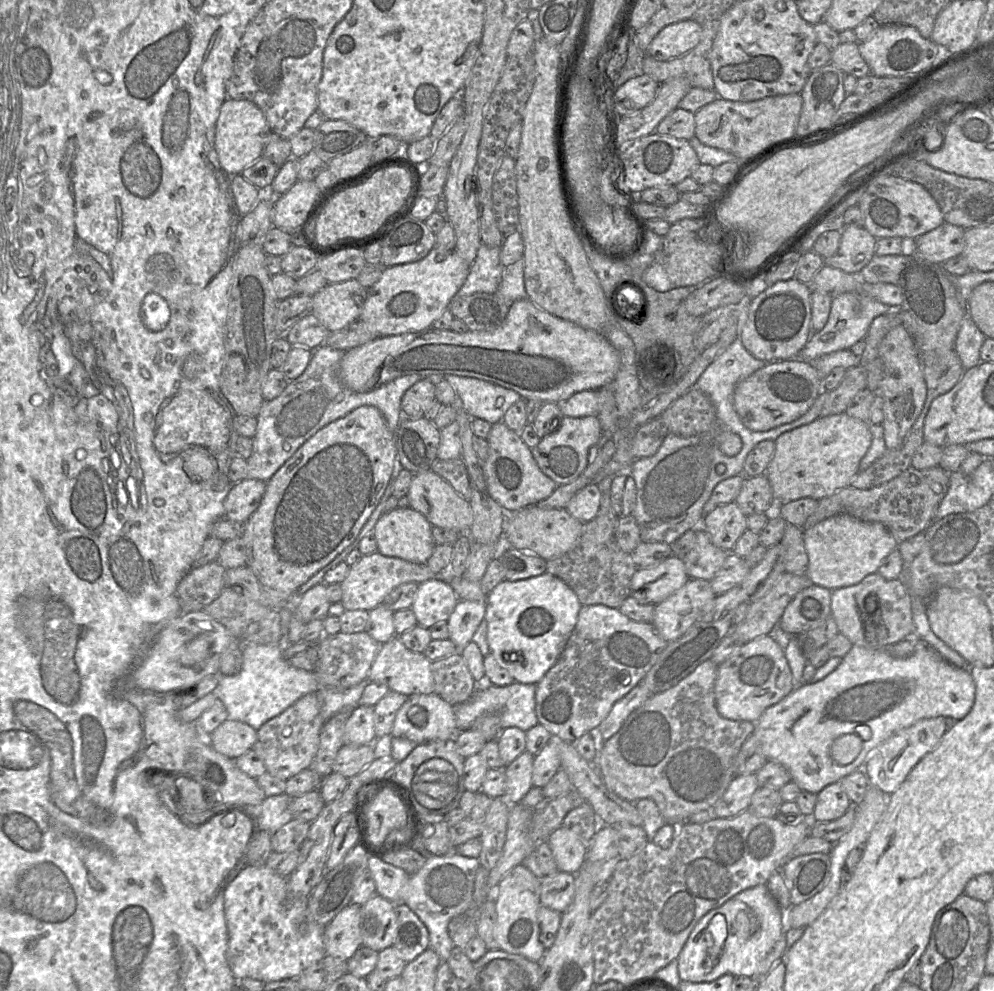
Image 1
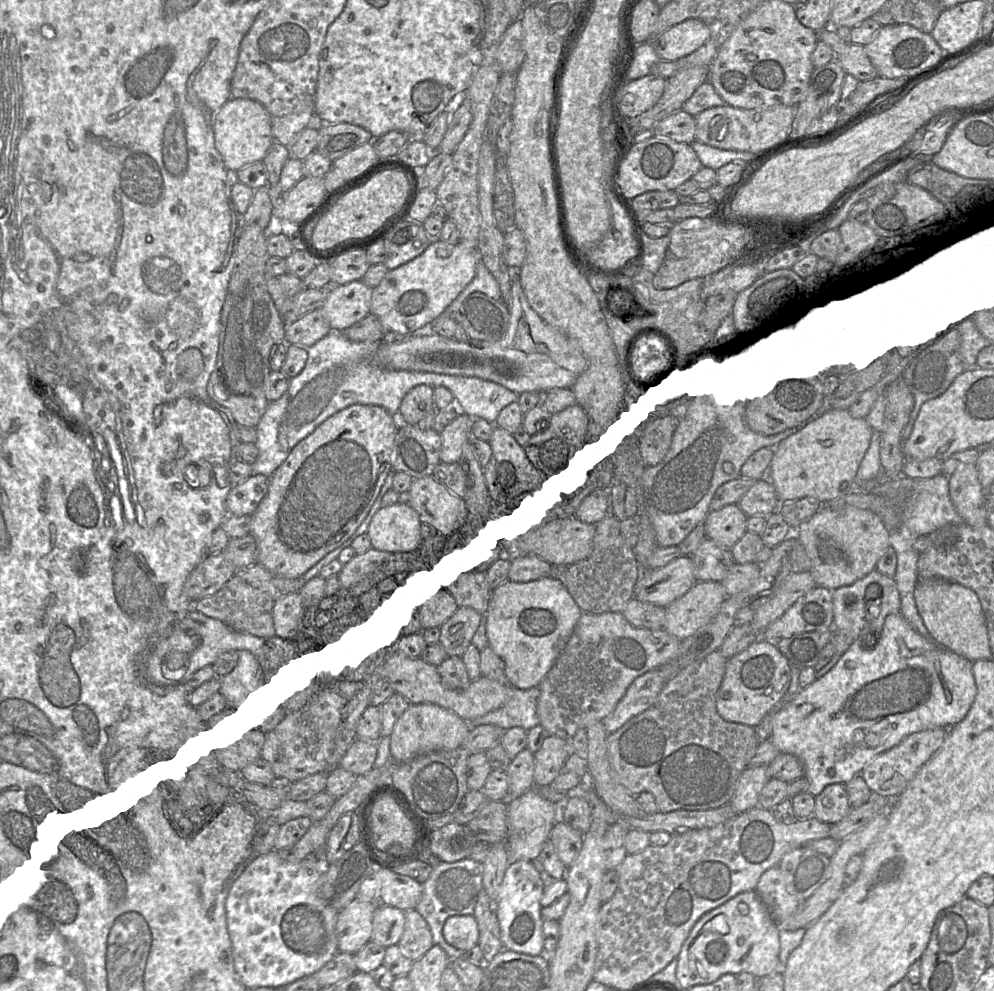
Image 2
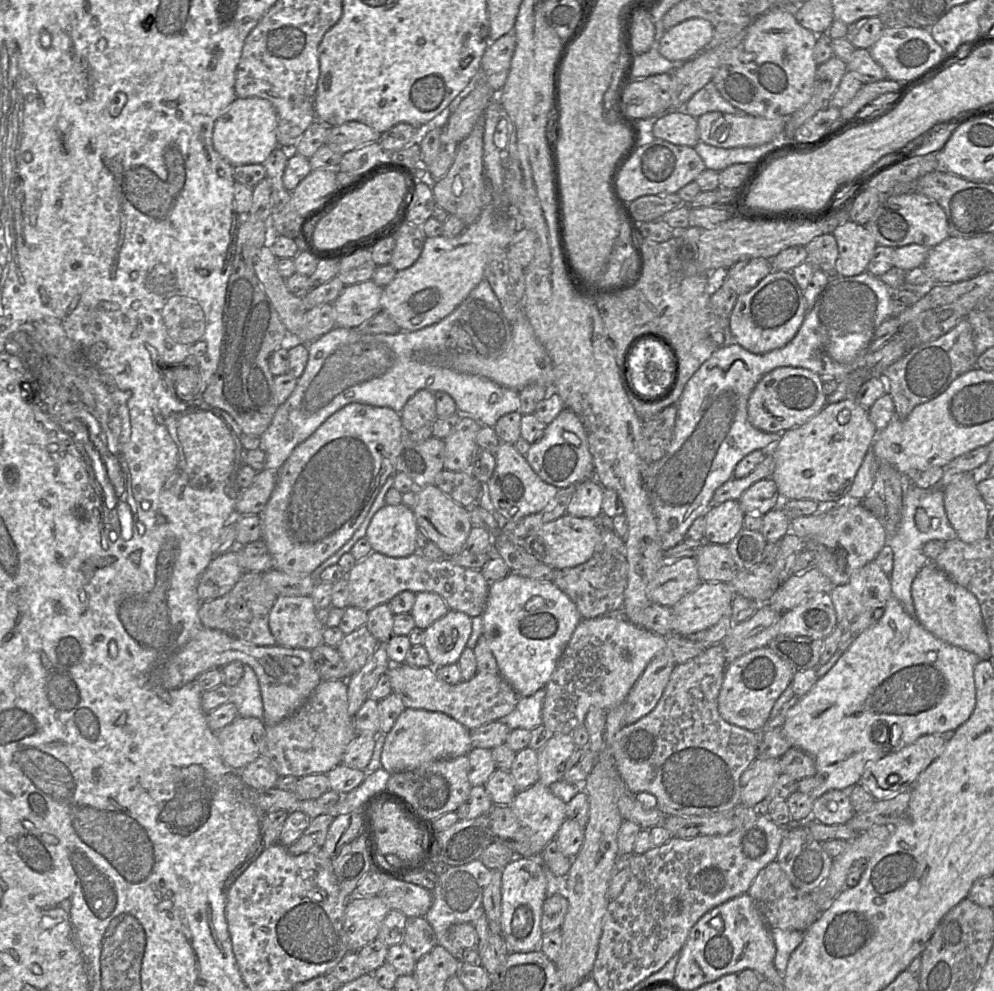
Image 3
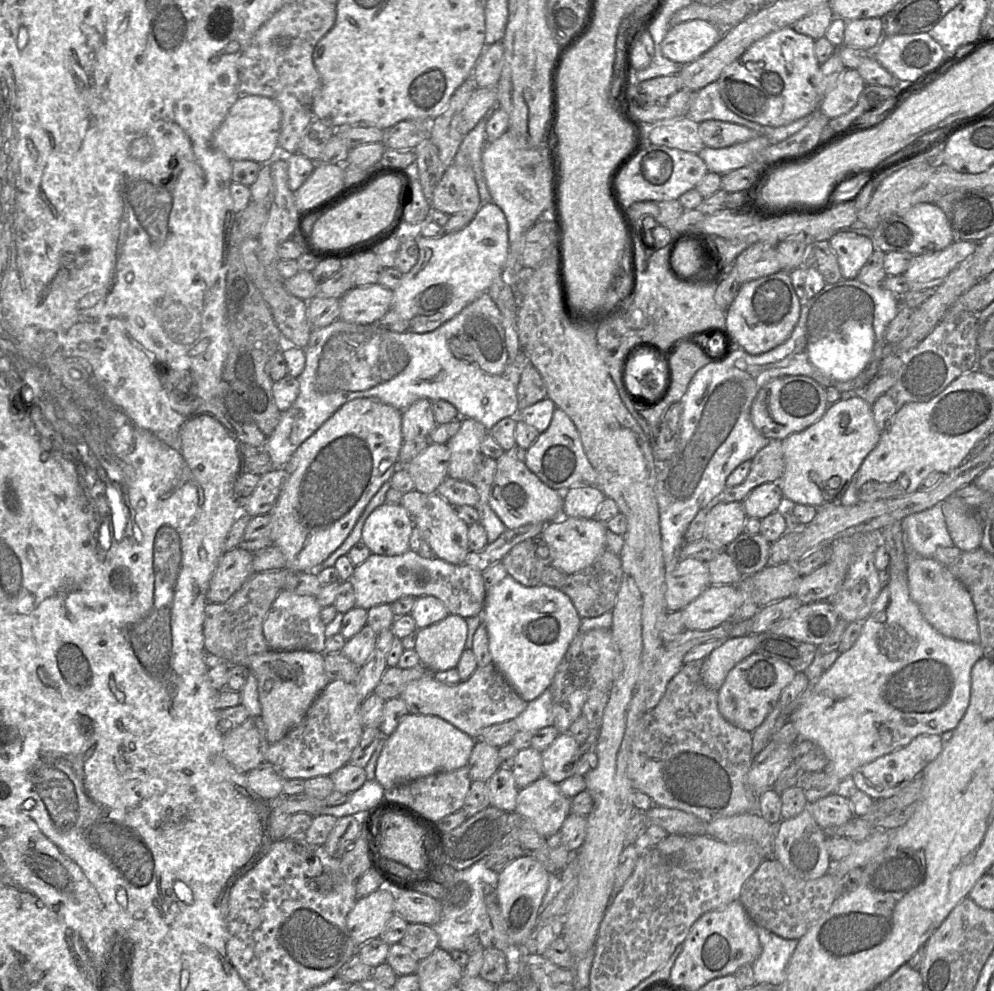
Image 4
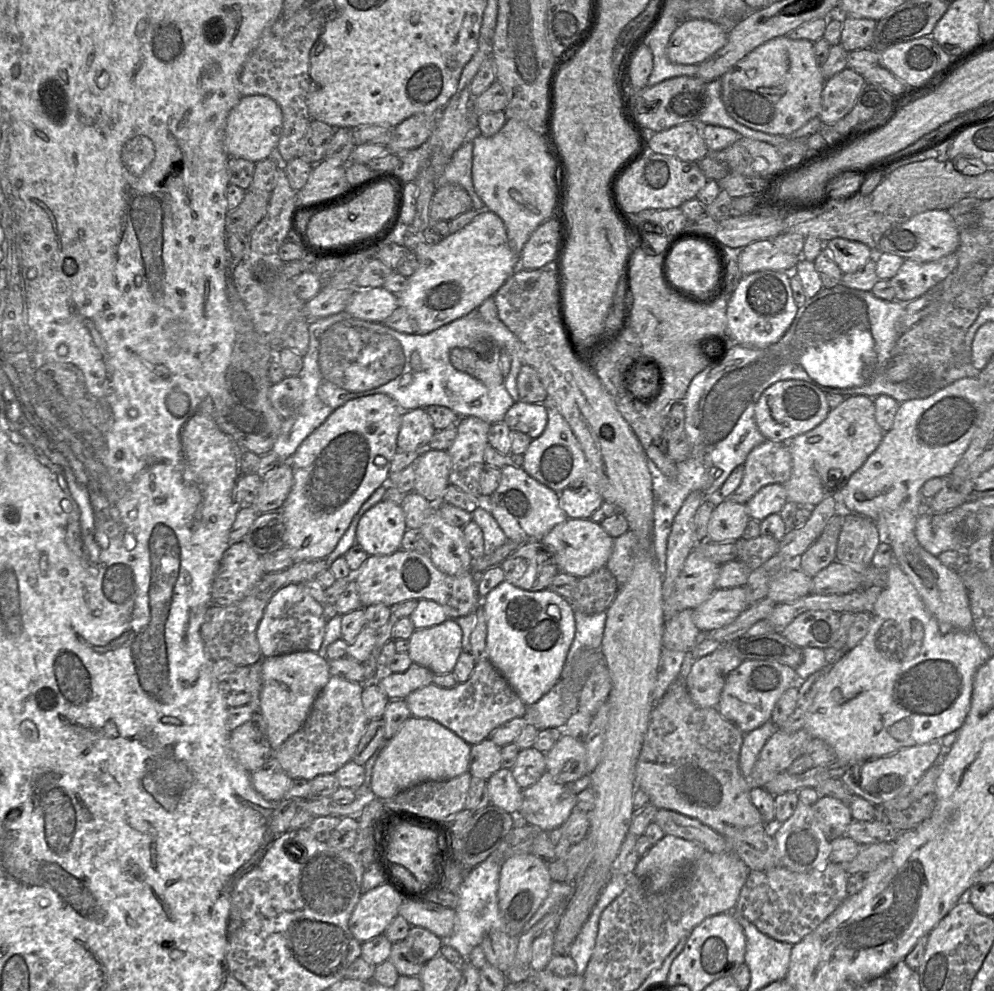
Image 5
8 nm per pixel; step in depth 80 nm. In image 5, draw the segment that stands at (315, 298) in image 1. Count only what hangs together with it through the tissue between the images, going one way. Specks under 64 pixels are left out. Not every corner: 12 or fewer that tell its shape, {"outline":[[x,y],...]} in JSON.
{"outline":[[384,287],[356,289],[345,311],[383,323],[397,307]]}

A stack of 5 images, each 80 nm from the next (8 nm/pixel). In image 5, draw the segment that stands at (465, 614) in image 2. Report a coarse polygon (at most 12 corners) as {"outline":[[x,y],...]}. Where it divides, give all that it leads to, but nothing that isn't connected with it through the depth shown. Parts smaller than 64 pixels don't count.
{"outline":[[452,618],[415,630],[407,651],[435,675],[453,672],[462,629]]}

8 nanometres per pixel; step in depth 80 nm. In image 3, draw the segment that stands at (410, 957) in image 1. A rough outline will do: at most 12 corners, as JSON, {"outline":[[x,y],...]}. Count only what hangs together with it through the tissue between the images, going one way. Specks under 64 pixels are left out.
{"outline":[[407,917],[402,944],[418,961],[437,944],[425,917]]}

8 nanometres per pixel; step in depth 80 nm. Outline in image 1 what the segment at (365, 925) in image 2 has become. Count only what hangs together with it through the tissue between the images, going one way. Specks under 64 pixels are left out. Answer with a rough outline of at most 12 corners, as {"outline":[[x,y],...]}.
{"outline":[[360,907],[325,927],[326,955],[350,959],[363,946]]}

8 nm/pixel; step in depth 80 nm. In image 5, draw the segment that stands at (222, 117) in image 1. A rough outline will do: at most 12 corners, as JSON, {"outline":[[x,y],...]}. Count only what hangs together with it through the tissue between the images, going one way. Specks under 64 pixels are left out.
{"outline":[[242,96],[230,111],[224,144],[254,164],[274,156],[280,106]]}

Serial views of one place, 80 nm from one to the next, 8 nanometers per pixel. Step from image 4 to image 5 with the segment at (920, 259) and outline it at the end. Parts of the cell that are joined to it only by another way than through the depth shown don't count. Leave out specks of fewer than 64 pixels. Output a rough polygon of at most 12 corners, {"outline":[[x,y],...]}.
{"outline":[[956,252],[930,262],[904,260],[890,279],[907,304],[948,277]]}

